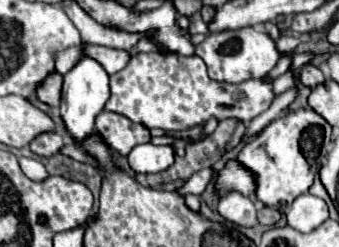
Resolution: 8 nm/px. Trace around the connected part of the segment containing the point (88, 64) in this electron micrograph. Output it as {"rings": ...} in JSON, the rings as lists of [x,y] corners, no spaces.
{"rings":[[[84,57],[72,71],[64,75],[64,87],[62,87],[62,103],[60,103],[60,117],[66,125],[68,135],[76,141],[82,143],[92,135],[94,129],[94,119],[96,115],[104,109],[106,101],[110,97],[110,87],[108,87],[108,73],[100,63],[94,59]]]}

